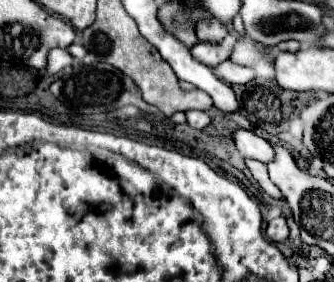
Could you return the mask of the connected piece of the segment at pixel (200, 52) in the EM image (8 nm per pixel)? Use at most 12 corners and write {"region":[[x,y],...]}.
{"region":[[196,42],[192,54],[210,68],[230,58],[216,42]]}

